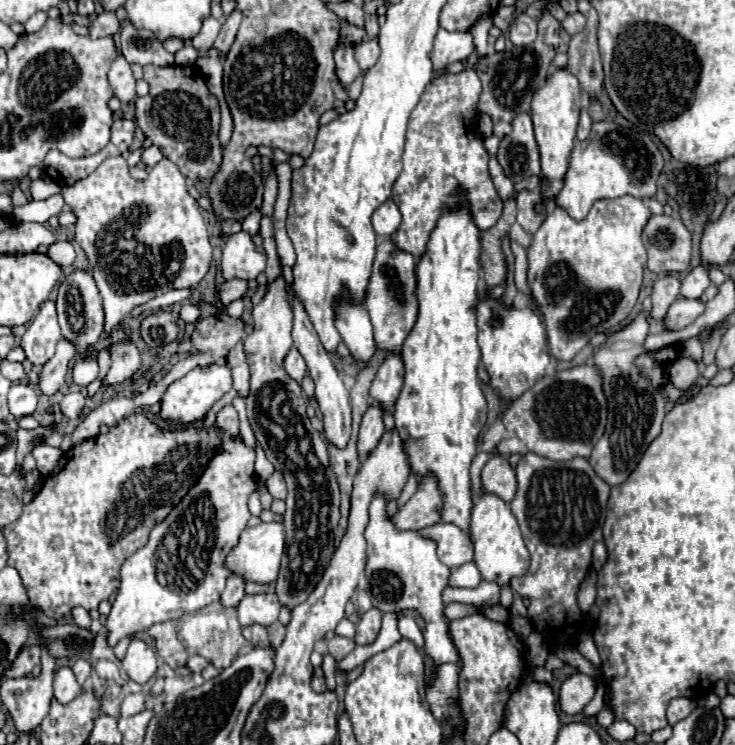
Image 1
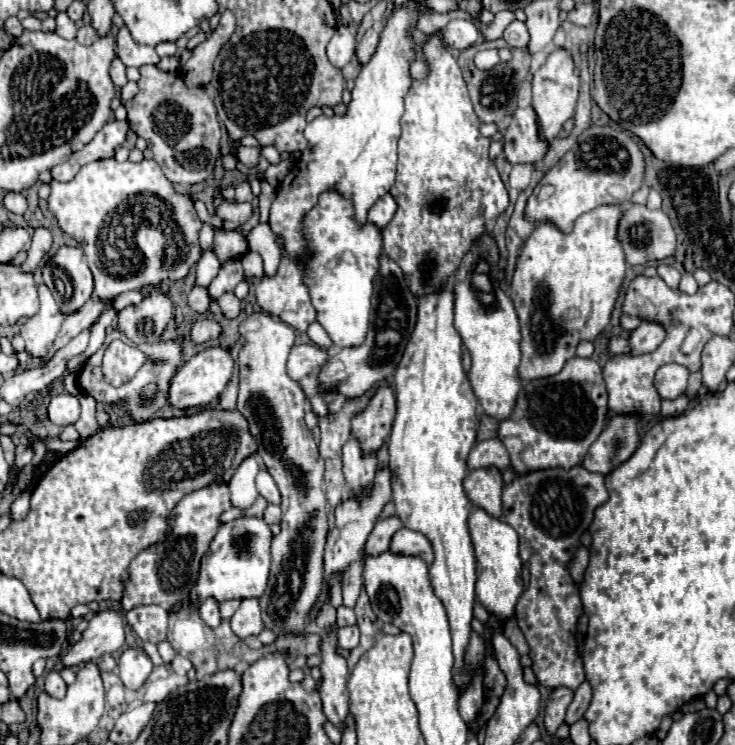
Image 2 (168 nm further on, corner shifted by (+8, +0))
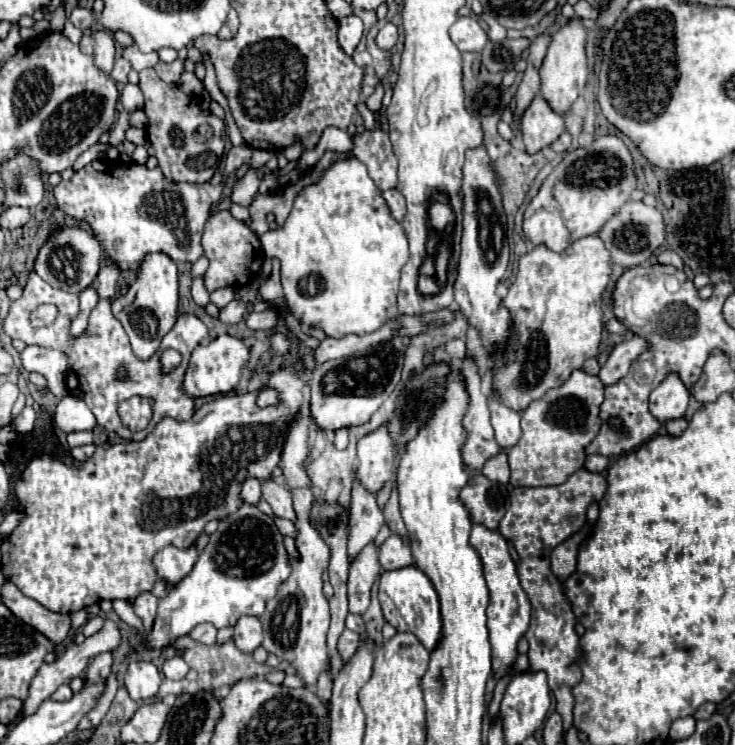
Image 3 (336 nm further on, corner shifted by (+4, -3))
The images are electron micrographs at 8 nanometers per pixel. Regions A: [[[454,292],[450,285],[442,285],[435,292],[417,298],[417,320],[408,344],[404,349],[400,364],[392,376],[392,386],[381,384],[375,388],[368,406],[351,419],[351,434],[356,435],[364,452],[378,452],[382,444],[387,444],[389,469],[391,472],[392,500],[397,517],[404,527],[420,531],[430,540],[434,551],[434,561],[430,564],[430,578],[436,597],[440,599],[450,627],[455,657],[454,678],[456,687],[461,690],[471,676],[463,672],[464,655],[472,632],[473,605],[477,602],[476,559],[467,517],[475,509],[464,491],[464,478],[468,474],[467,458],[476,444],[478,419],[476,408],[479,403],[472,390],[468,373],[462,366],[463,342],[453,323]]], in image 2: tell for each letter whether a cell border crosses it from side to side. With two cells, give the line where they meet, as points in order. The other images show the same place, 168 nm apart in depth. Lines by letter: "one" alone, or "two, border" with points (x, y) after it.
A: two, border (392, 385), (395, 413), (389, 435), (386, 439), (387, 443)

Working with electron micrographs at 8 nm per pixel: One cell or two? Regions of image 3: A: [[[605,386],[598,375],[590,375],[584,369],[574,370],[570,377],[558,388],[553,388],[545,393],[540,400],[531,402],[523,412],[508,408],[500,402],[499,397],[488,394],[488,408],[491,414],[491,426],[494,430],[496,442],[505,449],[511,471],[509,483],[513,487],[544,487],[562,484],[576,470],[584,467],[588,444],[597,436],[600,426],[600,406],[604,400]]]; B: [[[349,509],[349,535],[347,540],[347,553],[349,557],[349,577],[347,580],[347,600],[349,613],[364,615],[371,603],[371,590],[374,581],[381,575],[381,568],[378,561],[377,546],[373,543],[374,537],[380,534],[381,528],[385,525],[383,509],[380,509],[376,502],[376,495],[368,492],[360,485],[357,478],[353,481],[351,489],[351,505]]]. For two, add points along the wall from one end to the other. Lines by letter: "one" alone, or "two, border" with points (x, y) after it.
A: two, border (521, 413), (521, 436), (514, 445), (505, 449)
B: two, border (372, 543), (368, 543), (350, 564)

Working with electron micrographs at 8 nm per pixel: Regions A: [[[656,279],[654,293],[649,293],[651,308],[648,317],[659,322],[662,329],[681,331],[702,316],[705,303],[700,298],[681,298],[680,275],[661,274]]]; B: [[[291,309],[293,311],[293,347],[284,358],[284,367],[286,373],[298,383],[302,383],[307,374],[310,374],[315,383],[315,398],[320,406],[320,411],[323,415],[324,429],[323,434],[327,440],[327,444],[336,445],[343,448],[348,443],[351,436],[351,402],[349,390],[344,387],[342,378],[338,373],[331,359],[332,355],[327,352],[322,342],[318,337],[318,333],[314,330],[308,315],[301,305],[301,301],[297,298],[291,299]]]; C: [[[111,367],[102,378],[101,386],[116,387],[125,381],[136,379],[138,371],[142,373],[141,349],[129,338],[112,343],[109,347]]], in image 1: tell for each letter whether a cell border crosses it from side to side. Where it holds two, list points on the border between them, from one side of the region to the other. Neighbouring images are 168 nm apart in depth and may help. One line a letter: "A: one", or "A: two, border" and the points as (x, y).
A: two, border (681, 298), (678, 298), (667, 309), (661, 323)
B: two, border (293, 345), (305, 362), (308, 372)
C: one

